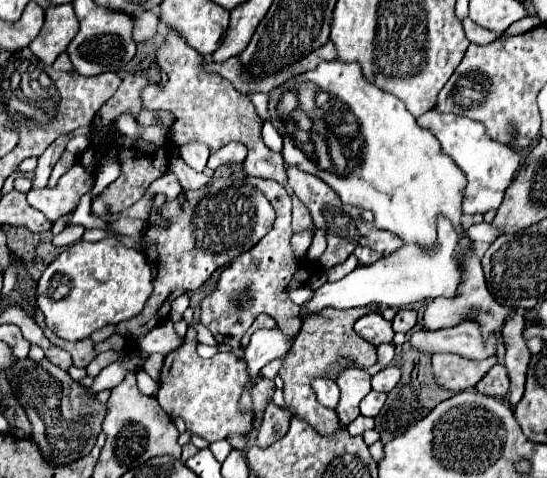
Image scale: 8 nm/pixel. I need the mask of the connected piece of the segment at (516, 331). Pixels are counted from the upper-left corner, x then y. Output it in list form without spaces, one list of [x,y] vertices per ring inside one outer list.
[[[514,315],[508,319],[508,325],[502,329],[504,341],[506,341],[506,369],[510,377],[510,405],[514,407],[522,393],[524,393],[524,381],[526,381],[526,369],[530,361],[530,351],[526,347],[526,341],[522,339],[524,321],[520,315]]]

